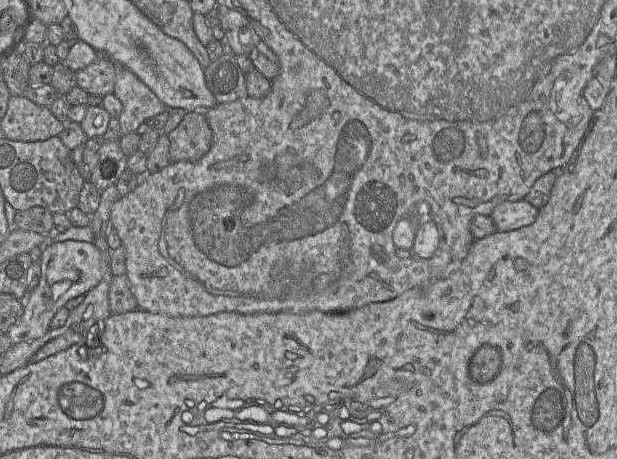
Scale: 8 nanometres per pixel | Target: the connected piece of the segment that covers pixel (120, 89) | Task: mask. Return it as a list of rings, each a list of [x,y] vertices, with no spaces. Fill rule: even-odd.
[[[115,63],[114,94],[123,105],[121,135],[137,132],[141,124],[168,109],[132,71]]]

